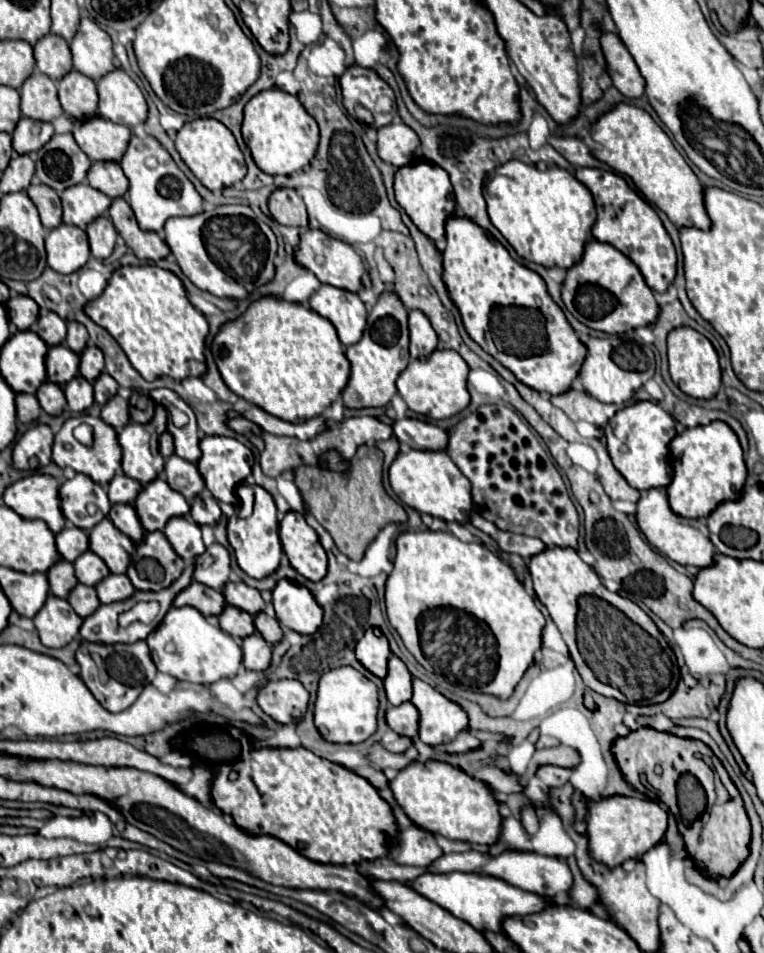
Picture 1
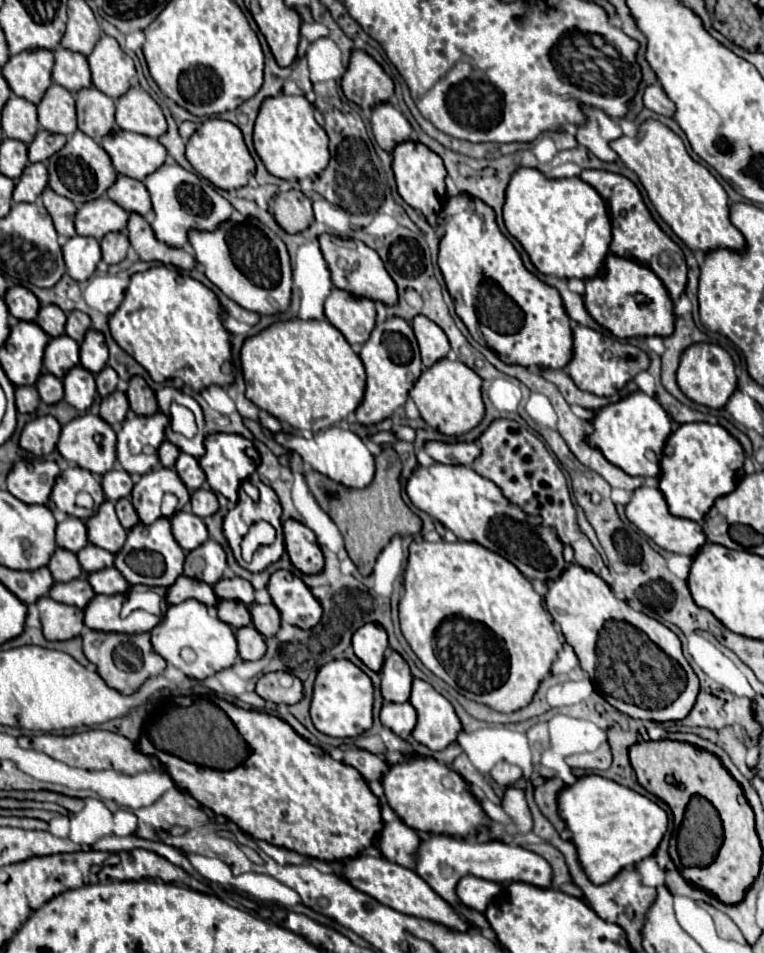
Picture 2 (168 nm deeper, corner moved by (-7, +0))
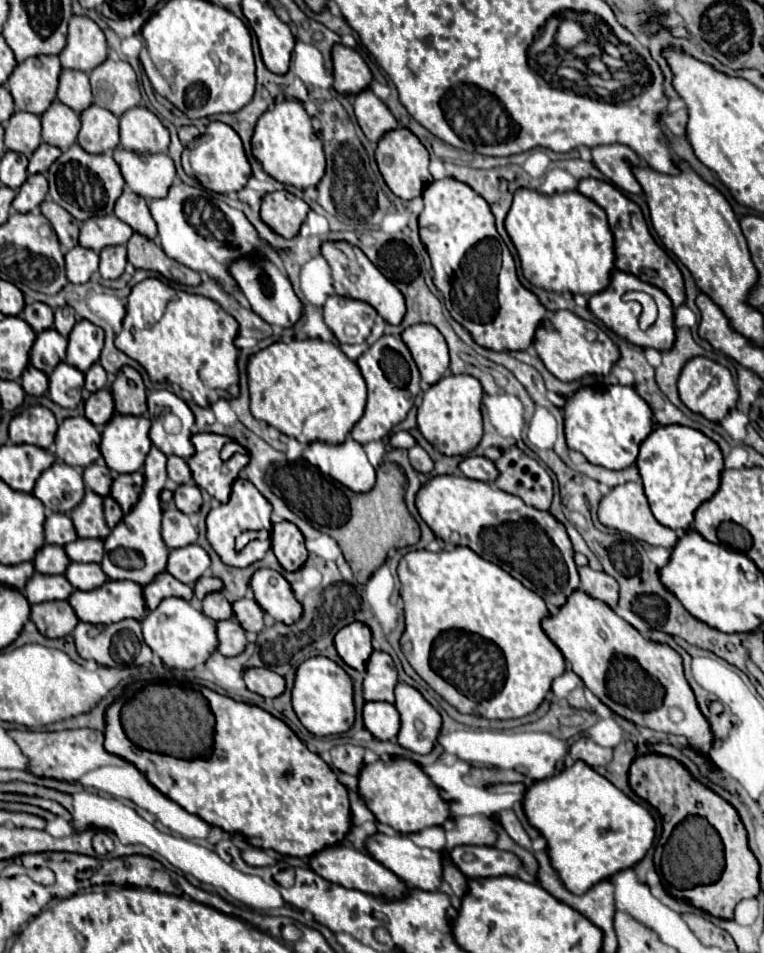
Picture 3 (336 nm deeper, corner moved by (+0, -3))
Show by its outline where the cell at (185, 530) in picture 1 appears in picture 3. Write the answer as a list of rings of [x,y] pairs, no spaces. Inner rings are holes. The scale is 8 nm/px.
[[[174,505],[164,509],[162,517],[162,537],[170,549],[180,549],[198,541],[198,531],[190,523],[188,515],[180,513]]]

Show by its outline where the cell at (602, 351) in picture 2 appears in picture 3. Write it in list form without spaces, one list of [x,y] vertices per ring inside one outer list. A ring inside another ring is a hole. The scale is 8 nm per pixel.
[[[556,311],[550,319],[544,319],[540,323],[534,337],[534,349],[538,351],[546,369],[566,383],[578,381],[588,375],[608,377],[620,359],[620,349],[602,329],[570,311]],[[588,335],[596,335],[594,341],[590,341]]]

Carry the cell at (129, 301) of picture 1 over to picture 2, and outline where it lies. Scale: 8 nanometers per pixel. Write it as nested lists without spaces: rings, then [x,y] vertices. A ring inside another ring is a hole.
[[[155,266],[131,276],[125,300],[109,318],[109,326],[115,342],[149,372],[153,382],[181,378],[187,386],[191,386],[193,392],[201,392],[209,386],[229,386],[231,382],[235,382],[235,376],[229,368],[231,336],[223,326],[221,312],[223,308],[219,304],[219,298],[207,286],[189,278],[187,274],[179,274],[177,270]]]

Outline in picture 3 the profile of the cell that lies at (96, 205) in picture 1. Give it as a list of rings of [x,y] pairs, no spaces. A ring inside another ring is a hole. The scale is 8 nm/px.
[[[100,215],[100,217],[90,217],[82,221],[78,241],[82,247],[100,251],[102,247],[108,247],[108,245],[124,245],[132,233],[134,233],[132,227],[120,221],[118,217]]]

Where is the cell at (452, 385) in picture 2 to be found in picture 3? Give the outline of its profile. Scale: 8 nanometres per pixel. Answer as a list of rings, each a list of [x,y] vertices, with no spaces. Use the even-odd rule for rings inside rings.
[[[446,375],[438,383],[430,385],[422,393],[418,407],[418,429],[420,433],[444,455],[466,455],[482,439],[482,385],[472,375]]]

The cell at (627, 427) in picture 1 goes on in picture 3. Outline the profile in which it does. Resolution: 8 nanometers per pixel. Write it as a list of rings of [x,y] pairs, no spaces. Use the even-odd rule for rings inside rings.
[[[612,385],[604,391],[582,387],[566,399],[564,429],[568,447],[580,451],[590,463],[606,469],[626,469],[634,465],[642,441],[652,433],[652,425],[652,409],[632,387]]]

